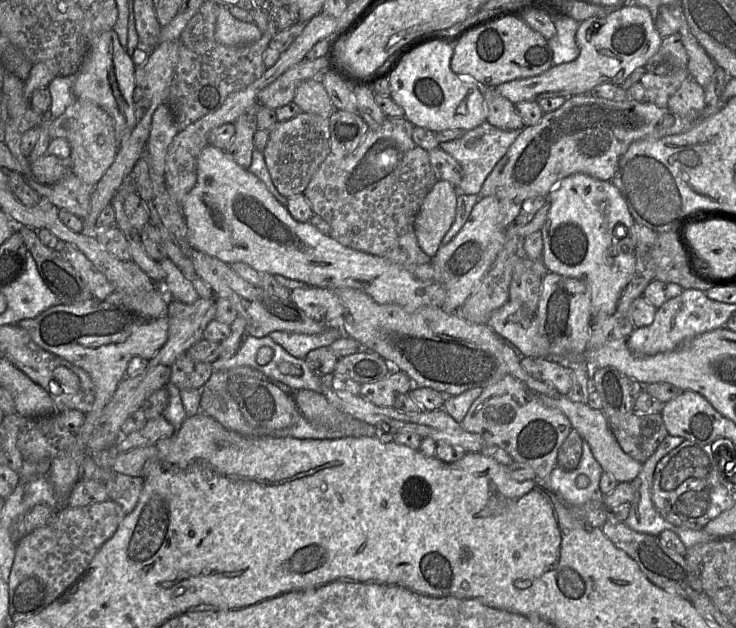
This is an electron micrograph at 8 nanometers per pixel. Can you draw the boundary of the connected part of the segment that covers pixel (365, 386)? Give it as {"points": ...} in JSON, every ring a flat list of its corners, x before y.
{"points":[[392,371,389,375,373,383,361,383,360,395,376,406,393,407,396,398,413,388,413,380,402,371]]}

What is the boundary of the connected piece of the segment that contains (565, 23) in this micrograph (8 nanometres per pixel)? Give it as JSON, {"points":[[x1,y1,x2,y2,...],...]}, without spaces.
{"points":[[552,12,556,34,548,40,553,51,553,65,575,60,580,53,576,42,576,32,580,22,560,12]]}

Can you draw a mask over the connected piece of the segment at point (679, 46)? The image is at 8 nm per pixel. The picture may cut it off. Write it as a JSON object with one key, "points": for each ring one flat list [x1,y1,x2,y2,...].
{"points":[[678,33,662,39,659,50,653,55,644,68,647,72,665,76,687,68,688,56]]}

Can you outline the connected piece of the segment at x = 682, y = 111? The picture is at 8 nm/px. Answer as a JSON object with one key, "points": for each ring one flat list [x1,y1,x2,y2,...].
{"points":[[692,78,683,82,668,101,668,109,681,117,698,117,705,107,705,90]]}

